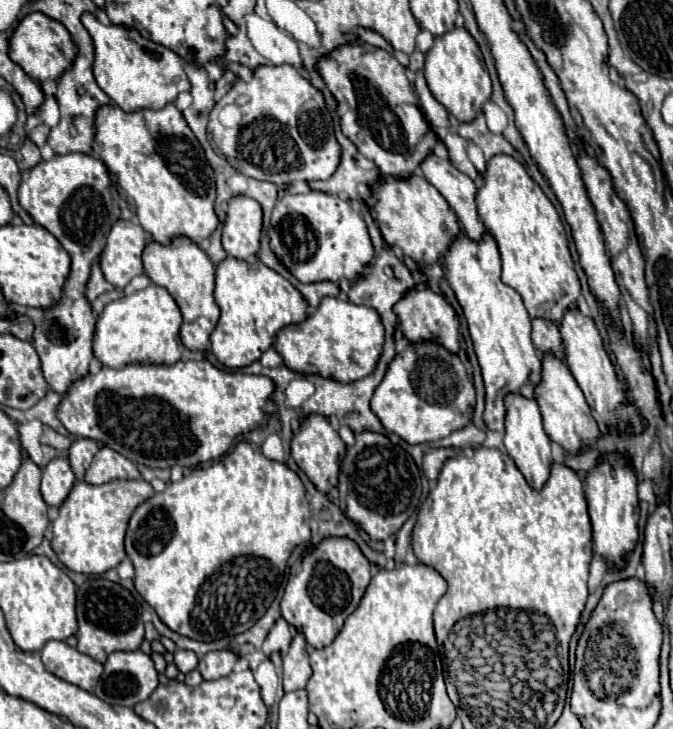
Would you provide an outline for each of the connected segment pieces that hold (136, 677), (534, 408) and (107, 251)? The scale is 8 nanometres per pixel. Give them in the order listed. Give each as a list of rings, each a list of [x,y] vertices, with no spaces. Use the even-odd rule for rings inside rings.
[[[141,650],[135,652],[115,652],[107,658],[103,666],[103,674],[95,686],[95,696],[113,706],[135,706],[151,696],[151,692],[159,686],[159,676],[153,666],[153,660]]]
[[[509,394],[505,398],[505,406],[507,406],[505,448],[507,448],[509,456],[513,458],[513,462],[517,464],[519,472],[525,476],[527,484],[533,490],[541,490],[545,486],[545,482],[549,480],[553,456],[551,456],[551,440],[549,440],[549,436],[543,428],[539,406],[537,406],[535,400],[529,400],[529,398],[523,398],[523,396],[513,396],[513,394]]]
[[[117,220],[107,236],[107,244],[101,252],[101,270],[109,284],[125,288],[135,276],[141,276],[141,254],[147,246],[147,232],[131,220]]]

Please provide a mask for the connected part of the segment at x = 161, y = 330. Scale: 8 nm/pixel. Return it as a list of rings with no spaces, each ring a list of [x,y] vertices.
[[[151,284],[145,290],[123,296],[121,300],[105,306],[95,328],[93,354],[103,366],[111,368],[123,368],[131,362],[171,366],[171,362],[179,362],[183,354],[183,346],[179,342],[181,324],[183,318],[173,296],[165,288]]]

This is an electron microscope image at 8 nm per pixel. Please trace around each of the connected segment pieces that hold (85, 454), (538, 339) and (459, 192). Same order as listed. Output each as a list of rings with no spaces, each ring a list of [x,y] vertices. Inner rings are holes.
[[[77,438],[71,448],[69,448],[69,464],[71,464],[71,470],[75,474],[77,480],[83,480],[85,478],[85,472],[95,456],[95,452],[99,450],[97,442],[95,440],[89,440],[89,438]]]
[[[535,318],[533,320],[533,334],[531,334],[531,340],[535,344],[535,348],[541,352],[541,354],[553,354],[557,356],[559,360],[565,360],[565,350],[563,350],[563,340],[561,340],[561,334],[559,334],[559,328],[547,320],[541,320],[541,318]]]
[[[435,154],[425,158],[421,170],[425,178],[443,194],[443,198],[447,198],[467,236],[473,242],[479,242],[485,234],[485,226],[479,218],[475,202],[477,184],[469,176],[461,174],[449,160],[441,160]]]

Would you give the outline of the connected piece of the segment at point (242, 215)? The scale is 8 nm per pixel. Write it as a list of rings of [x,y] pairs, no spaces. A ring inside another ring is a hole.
[[[247,196],[229,200],[227,220],[223,224],[223,248],[237,260],[247,260],[259,254],[263,230],[263,210]]]

